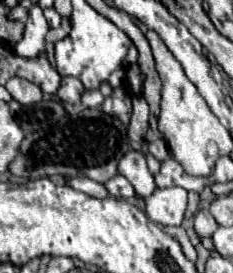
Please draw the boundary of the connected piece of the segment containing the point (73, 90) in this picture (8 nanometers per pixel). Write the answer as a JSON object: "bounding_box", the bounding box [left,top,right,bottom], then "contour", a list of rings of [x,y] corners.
{"bounding_box":[57,76,85,104],"contour":[[[67,76],[61,80],[61,88],[57,92],[57,96],[61,98],[61,102],[65,104],[77,104],[81,100],[81,94],[85,92],[81,80],[73,78],[73,76]]]}

